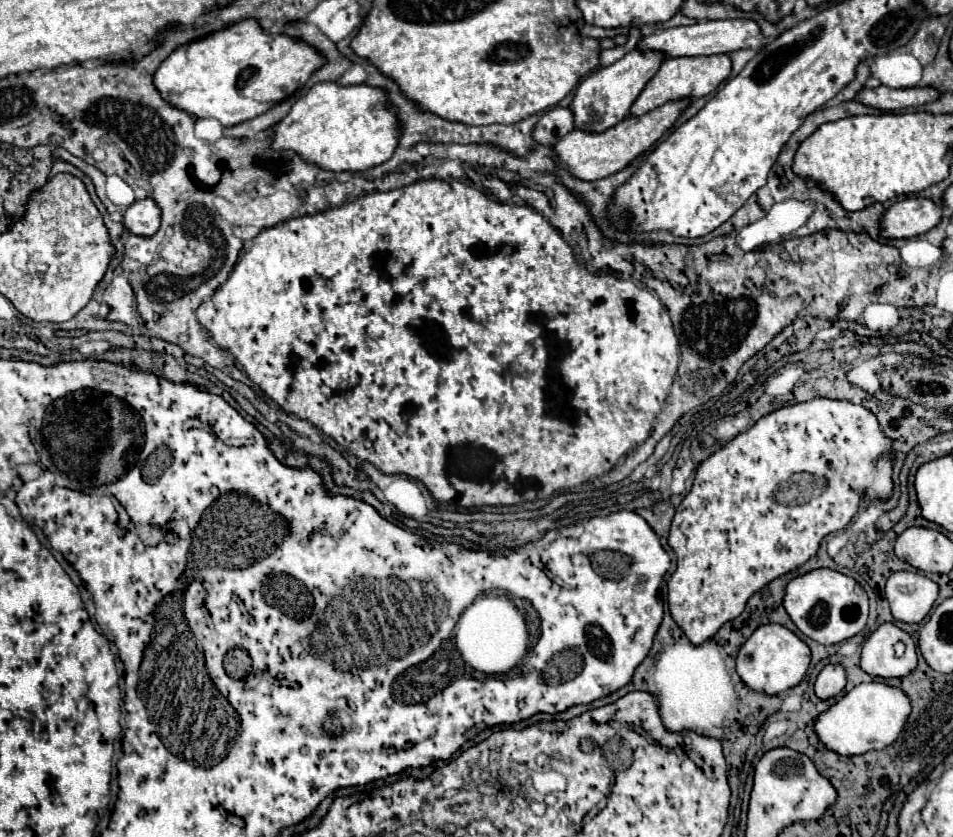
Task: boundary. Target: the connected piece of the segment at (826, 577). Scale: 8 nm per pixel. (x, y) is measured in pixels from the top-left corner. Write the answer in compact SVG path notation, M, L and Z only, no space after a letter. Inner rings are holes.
M815 569L789 581L783 607L803 635L827 647L863 631L869 611L865 589L855 579L833 569Z

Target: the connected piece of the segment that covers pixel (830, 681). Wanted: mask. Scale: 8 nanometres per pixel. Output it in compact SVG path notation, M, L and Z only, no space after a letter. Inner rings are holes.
M825 665L815 681L815 695L823 701L839 695L845 687L845 669L841 665Z

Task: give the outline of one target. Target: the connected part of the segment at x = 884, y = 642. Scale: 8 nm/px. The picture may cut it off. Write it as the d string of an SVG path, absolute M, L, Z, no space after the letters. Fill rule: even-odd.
M883 623L865 641L861 651L861 669L877 677L905 677L917 667L917 653L909 633L901 631L893 623ZM895 643L905 645L901 657L895 655Z

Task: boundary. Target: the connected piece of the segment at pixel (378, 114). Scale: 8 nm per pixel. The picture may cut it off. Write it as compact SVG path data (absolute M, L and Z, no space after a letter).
M317 83L313 85L305 97L297 99L291 107L291 111L273 125L271 135L271 149L275 151L295 151L303 161L311 165L319 165L327 171L365 171L375 165L385 163L399 141L401 125L397 115L393 115L391 109L385 109L385 93L375 87L367 85L351 85L341 87L337 83Z

